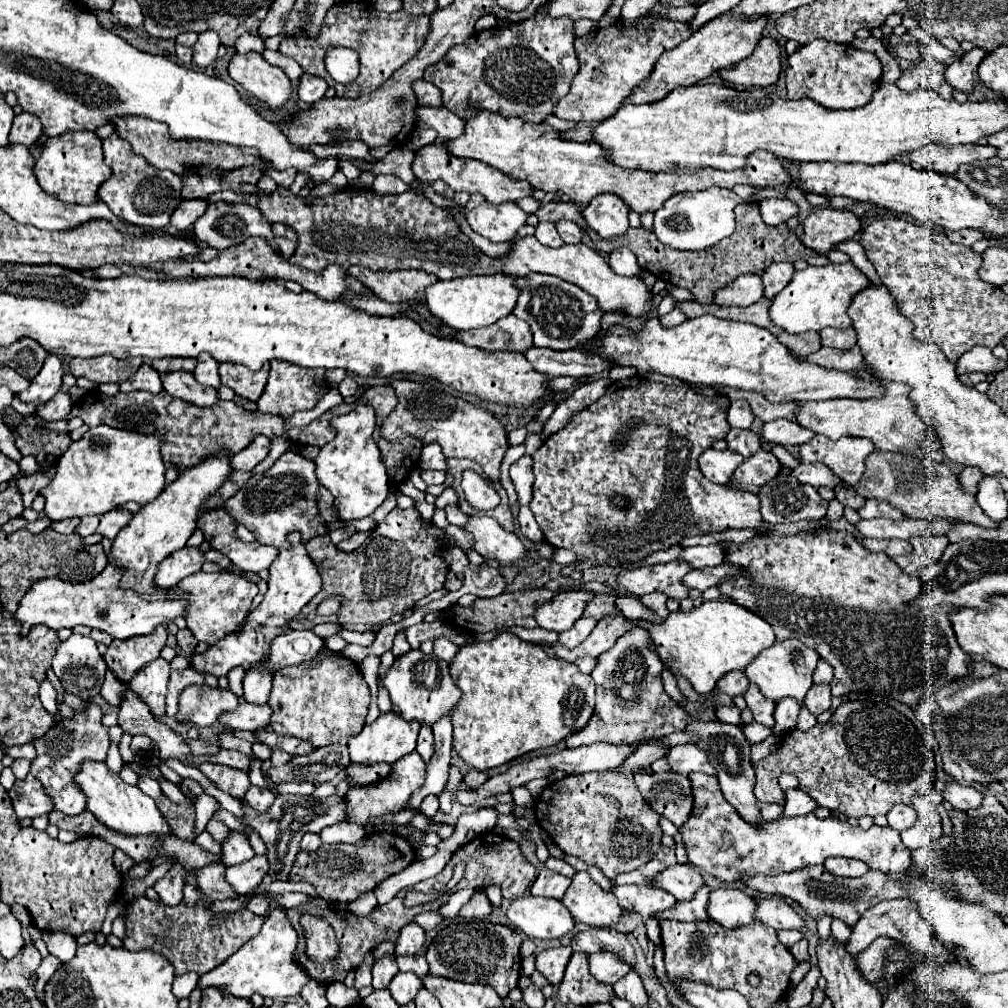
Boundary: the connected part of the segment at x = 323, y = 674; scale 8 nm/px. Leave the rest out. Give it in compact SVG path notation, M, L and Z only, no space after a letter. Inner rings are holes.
M323 657L319 663L301 663L281 669L273 679L269 707L273 709L269 727L275 733L305 739L315 747L329 743L347 745L347 739L357 735L365 725L369 687L357 663L345 657ZM327 681L331 681L333 687L327 689Z

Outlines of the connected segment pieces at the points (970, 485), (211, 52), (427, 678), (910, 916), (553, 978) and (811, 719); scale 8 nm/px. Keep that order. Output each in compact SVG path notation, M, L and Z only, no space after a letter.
M965 467L959 475L959 481L961 481L961 485L967 493L975 495L977 493L977 483L979 483L981 477L983 477L983 473L977 467Z
M213 31L199 33L199 39L193 45L193 61L199 67L207 67L207 65L211 65L215 61L217 49L219 49L219 37L217 37L217 33L213 33Z
M419 649L409 651L407 655L395 659L395 663L389 669L387 677L383 679L383 683L389 689L391 701L395 705L399 705L403 719L405 721L415 719L421 725L433 725L439 717L451 715L461 697L459 687L451 679L449 663L441 661L437 655L425 655Z
M907 899L881 901L879 905L875 905L869 911L865 911L863 917L853 927L851 939L845 945L845 949L849 949L849 955L857 955L865 947L869 947L871 941L877 939L877 937L891 937L891 939L911 947L917 953L929 953L929 951L933 951L937 947L937 937L933 937L933 925L929 925L929 921L925 921L917 913L917 905L913 901L907 901Z
M551 947L543 953L537 955L537 971L551 983L551 985L559 985L567 967L567 961L571 957L571 947Z
M797 639L775 641L769 649L765 649L759 657L755 657L749 663L749 667L745 669L745 673L747 673L749 683L755 683L769 701L777 703L777 701L785 699L785 697L793 697L793 699L797 699L799 703L802 703L796 729L807 731L817 724L816 716L803 703L809 687L813 685L811 677L813 677L817 661L819 661L819 655L813 649L809 649L807 645L803 645L801 641L797 641Z

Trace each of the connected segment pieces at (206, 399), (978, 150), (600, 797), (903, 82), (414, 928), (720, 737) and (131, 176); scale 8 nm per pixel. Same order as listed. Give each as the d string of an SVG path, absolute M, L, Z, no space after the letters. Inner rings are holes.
M173 371L173 373L165 373L161 375L161 383L163 389L177 399L189 401L193 405L215 405L217 399L217 389L201 385L195 381L193 373L185 373L185 371Z
M971 143L971 145L953 145L953 147L945 147L945 145L925 145L923 149L917 149L913 153L909 153L909 161L935 171L935 173L943 173L943 175L953 175L959 165L963 163L973 163L973 161L983 161L989 157L995 157L997 149L993 149L991 145L979 145L979 143Z
M623 771L567 775L549 783L535 799L535 819L537 823L541 819L541 827L551 839L555 829L555 843L563 853L597 865L609 879L651 861L663 837L659 815L641 797L633 783L633 773Z
M925 55L921 61L911 63L903 69L903 75L897 79L897 87L903 91L915 91L915 89L933 89L943 99L953 99L951 91L953 87L943 77L945 65L939 63L935 57Z
M409 923L401 929L395 943L395 955L415 955L425 943L425 931L417 923Z
M711 721L711 723L691 723L687 729L687 733L693 733L699 737L699 747L707 753L711 765L717 769L717 779L721 785L721 791L725 795L725 799L737 809L737 813L741 815L741 819L749 821L751 825L761 825L763 817L759 813L759 801L753 795L753 785L755 785L755 771L749 759L749 741L743 737L741 727L739 725L725 725L721 721Z
M117 133L103 141L103 151L105 163L111 167L113 173L99 189L101 201L107 203L117 217L129 221L131 225L139 225L145 229L165 229L169 225L171 213L181 203L181 179L171 171L157 171L145 161L145 157L135 155L131 151L131 145Z

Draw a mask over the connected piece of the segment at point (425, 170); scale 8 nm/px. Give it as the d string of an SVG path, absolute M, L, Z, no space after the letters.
M435 141L415 153L413 161L413 173L419 181L433 183L435 179L445 181L455 191L467 191L467 193L481 193L489 203L507 203L507 201L519 201L523 197L531 197L533 189L527 181L517 181L511 177L505 177L501 171L493 169L491 165L485 165L481 161L473 159L459 159L447 153L445 145L441 141Z

